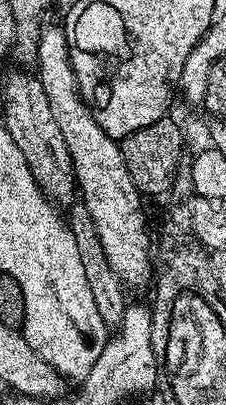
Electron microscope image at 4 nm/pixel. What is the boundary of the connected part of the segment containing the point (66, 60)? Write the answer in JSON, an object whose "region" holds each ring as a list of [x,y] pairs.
{"region":[[[49,23],[42,28],[35,73],[43,83],[43,91],[47,91],[51,115],[55,115],[59,131],[63,131],[63,143],[67,143],[67,151],[71,151],[75,185],[94,220],[107,261],[122,284],[130,290],[137,289],[148,281],[150,284],[155,265],[151,260],[151,245],[149,249],[149,225],[141,210],[143,195],[135,187],[131,171],[127,171],[127,163],[123,163],[123,151],[118,138],[107,135],[107,131],[99,127],[93,110],[81,98],[75,71],[71,67],[69,44],[60,24]]]}

